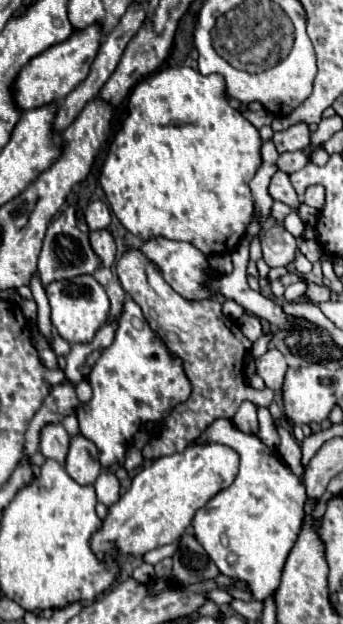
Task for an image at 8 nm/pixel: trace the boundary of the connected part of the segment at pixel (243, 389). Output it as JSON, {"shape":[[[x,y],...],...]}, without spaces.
{"shape":[[[128,248],[116,262],[116,274],[122,288],[132,296],[132,300],[142,308],[144,318],[150,328],[158,332],[172,354],[184,360],[184,370],[192,382],[192,394],[184,404],[178,404],[172,414],[164,420],[166,430],[156,436],[144,450],[146,460],[160,456],[170,456],[182,452],[190,442],[194,442],[216,418],[232,418],[244,400],[256,406],[270,406],[274,400],[272,390],[254,390],[244,378],[244,356],[252,348],[252,342],[240,338],[240,328],[236,322],[222,314],[222,304],[210,298],[186,300],[162,278],[158,266],[150,262],[138,248]]]}

